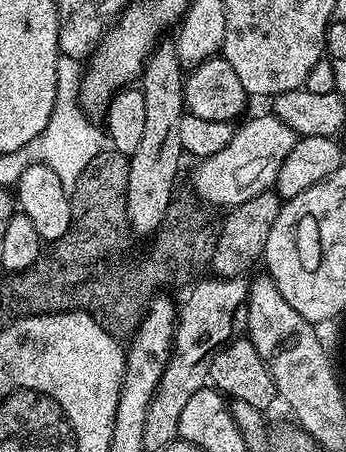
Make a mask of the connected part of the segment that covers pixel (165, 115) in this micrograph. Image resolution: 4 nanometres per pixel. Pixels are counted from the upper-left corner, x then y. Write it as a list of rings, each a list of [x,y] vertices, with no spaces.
[[[163,39],[156,44],[143,62],[143,72],[137,87],[145,95],[145,128],[137,151],[129,155],[129,187],[127,188],[127,220],[131,222],[132,234],[153,235],[163,224],[163,216],[171,206],[175,189],[175,176],[179,173],[179,160],[185,154],[177,127],[185,112],[183,82],[185,67],[180,64],[175,42]]]

